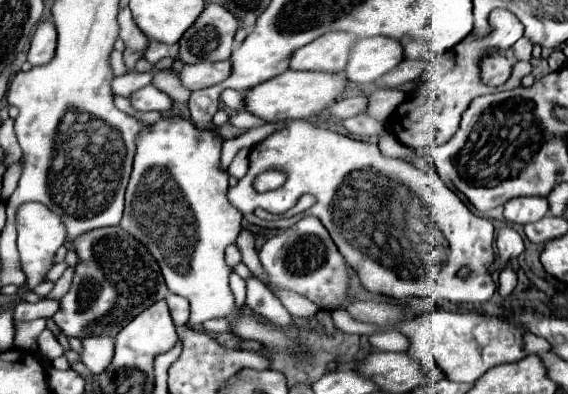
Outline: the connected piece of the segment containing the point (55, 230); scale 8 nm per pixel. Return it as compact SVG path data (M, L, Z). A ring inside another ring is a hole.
M42 203L20 205L18 217L16 217L16 229L18 229L18 251L20 251L22 271L26 275L26 285L30 291L34 291L40 283L46 281L48 271L54 267L54 255L64 243L66 229L64 229L60 217Z

